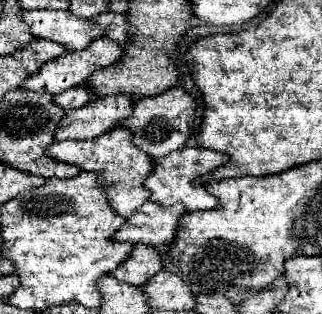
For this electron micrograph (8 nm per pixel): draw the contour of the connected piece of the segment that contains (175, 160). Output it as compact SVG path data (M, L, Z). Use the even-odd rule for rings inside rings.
M181 148L163 158L153 160L153 172L147 176L147 180L143 184L151 192L149 200L157 202L161 206L173 206L175 202L179 202L185 206L187 212L209 210L209 208L217 206L217 198L205 190L203 176L223 164L225 164L225 154L217 154L217 152L205 150L205 148Z

